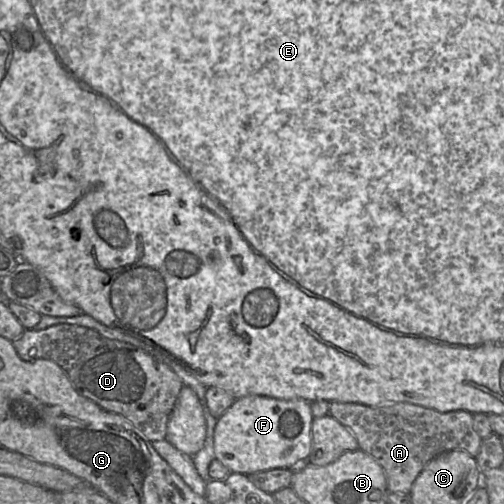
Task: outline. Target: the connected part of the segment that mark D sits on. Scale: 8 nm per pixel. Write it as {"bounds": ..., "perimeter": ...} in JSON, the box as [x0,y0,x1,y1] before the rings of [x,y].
{"bounds":[12,324,184,442],"perimeter":[[[69,324],[54,325],[43,330],[25,330],[24,333],[19,338],[17,338],[12,342],[19,357],[24,361],[33,362],[38,359],[46,359],[58,364],[66,372],[73,387],[80,395],[91,400],[105,411],[119,414],[125,417],[149,441],[153,442],[153,441],[160,441],[166,439],[168,420],[174,409],[177,398],[182,389],[182,386],[184,385],[181,379],[179,378],[179,376],[174,372],[174,370],[171,367],[159,362],[149,353],[130,344],[126,344],[123,342],[106,338],[92,329],[76,326],[76,325],[69,325]]]}

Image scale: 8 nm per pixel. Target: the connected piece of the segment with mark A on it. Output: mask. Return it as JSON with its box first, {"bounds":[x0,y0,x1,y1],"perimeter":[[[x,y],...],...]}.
{"bounds":[329,402,482,495],"perimeter":[[[330,402],[329,414],[351,431],[360,450],[371,455],[381,465],[390,493],[409,495],[412,484],[432,458],[451,450],[464,450],[476,457],[482,442],[482,438],[474,429],[473,414],[467,411],[439,412],[410,403],[368,406],[358,403]]]}

